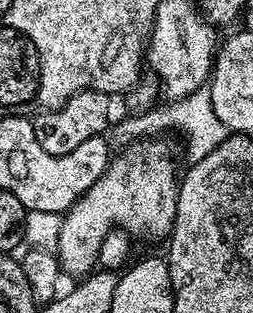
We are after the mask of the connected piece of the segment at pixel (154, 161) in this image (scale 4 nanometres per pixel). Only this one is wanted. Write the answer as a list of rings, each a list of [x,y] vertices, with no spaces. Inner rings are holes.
[[[144,141],[137,146],[141,147],[136,151],[124,151],[117,159],[115,156],[102,173],[102,177],[98,177],[98,181],[90,185],[87,193],[69,211],[63,212],[54,251],[65,276],[87,277],[91,275],[97,266],[103,238],[116,228],[128,232],[132,237],[141,235],[144,239],[160,239],[160,241],[167,240],[172,234],[172,226],[176,220],[180,179],[178,171],[176,175],[175,165],[164,156],[163,149],[155,147],[154,143]]]

